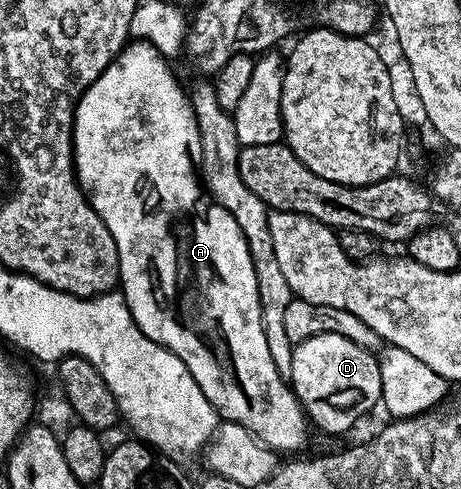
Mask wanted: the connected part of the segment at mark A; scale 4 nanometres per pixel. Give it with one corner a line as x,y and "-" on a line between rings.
134,40
123,47
110,65
102,71
100,78
96,78
96,82
87,86
81,98
78,99
78,103
74,105
74,175
78,178
78,185
86,193
86,199
96,210
96,214
102,219
104,226
108,226
108,234
112,234
112,238
116,242
116,250
120,258
120,270
118,271
120,291
126,298
126,305
130,308
136,326
140,326
142,333
148,338
152,338
152,342
164,346
169,352
176,354
176,358
180,358
180,362
184,362
184,366
188,366
192,378
196,378
196,386
200,386
200,390
204,390
204,398
208,398
208,402
212,402
212,406
223,421
244,426
267,448
273,448
275,453
301,453
298,451
306,444
307,415
303,412
302,404
295,396
287,377
278,373
276,362
272,362
272,354
268,354
268,338
264,338
264,326
262,325
262,303
256,286
256,270
252,266
252,254
248,250
248,242
244,238
240,226
236,226
236,218
232,218
232,214
228,214
228,210
217,206
211,207
212,210
207,214
206,220
201,220
194,213
194,207
198,204
200,180
196,175
195,157
194,160
190,157
190,151
194,154
200,153
198,127
187,89
182,89
178,85
173,70
166,64
169,63
148,41

